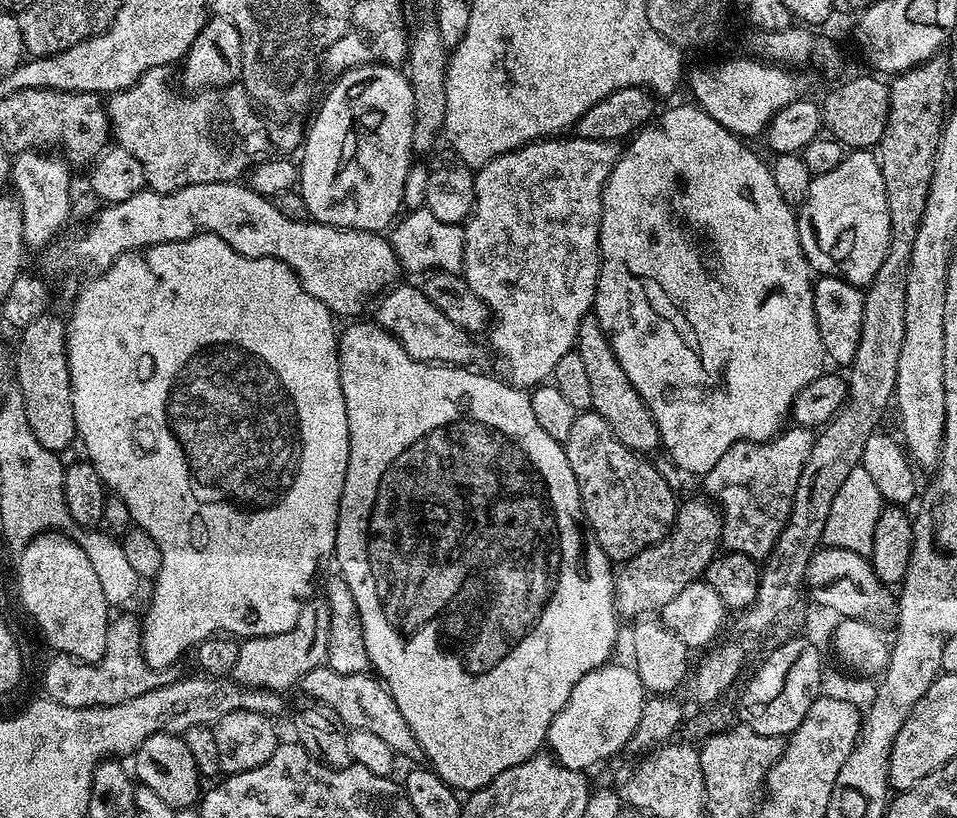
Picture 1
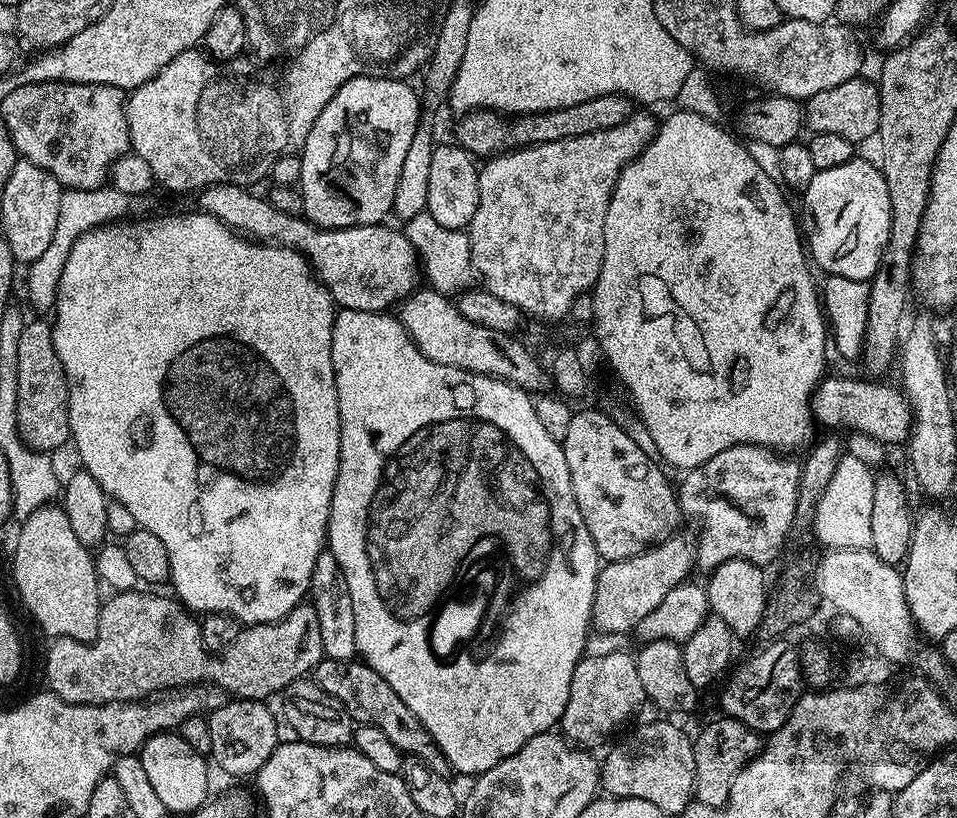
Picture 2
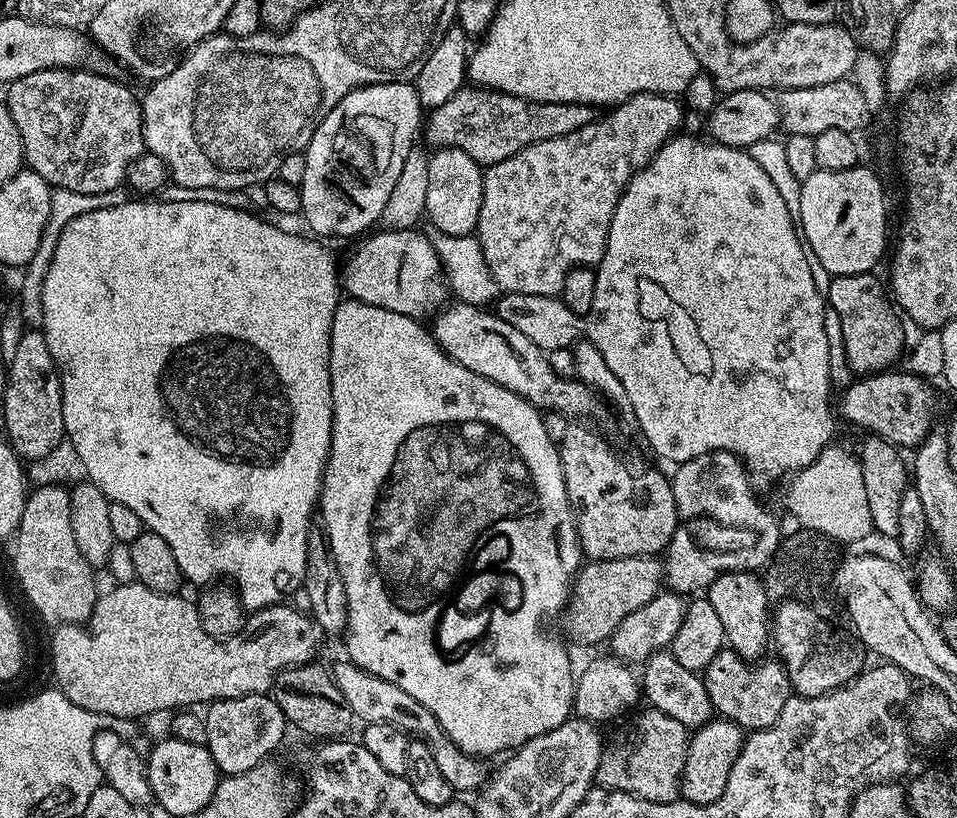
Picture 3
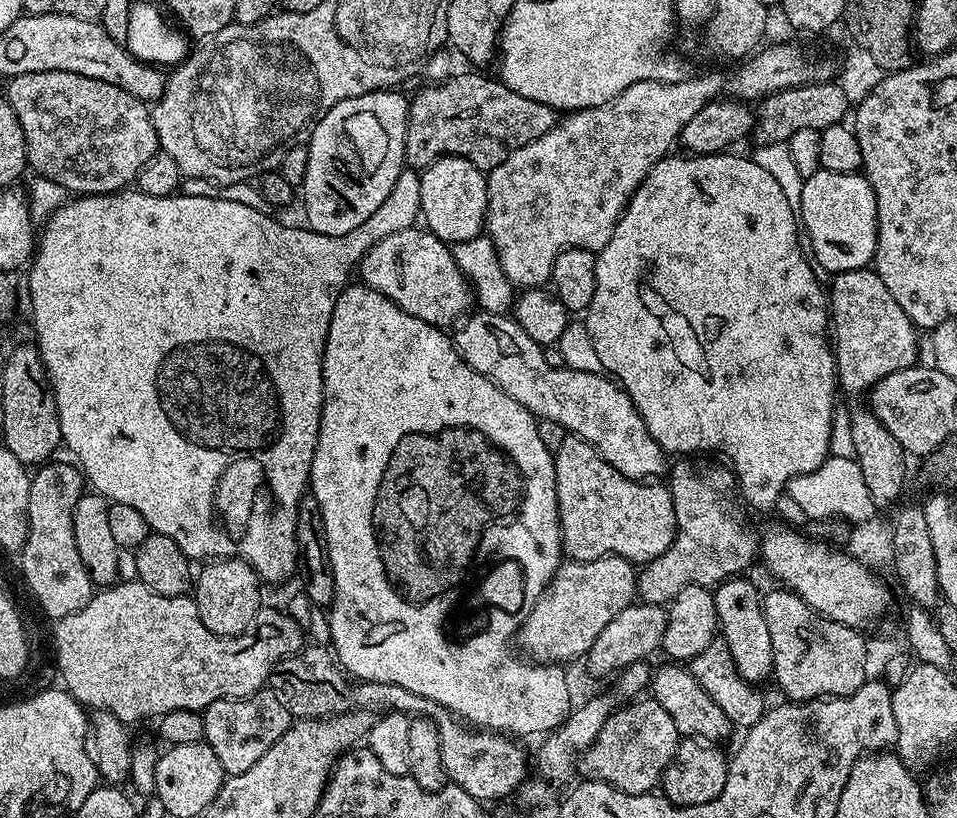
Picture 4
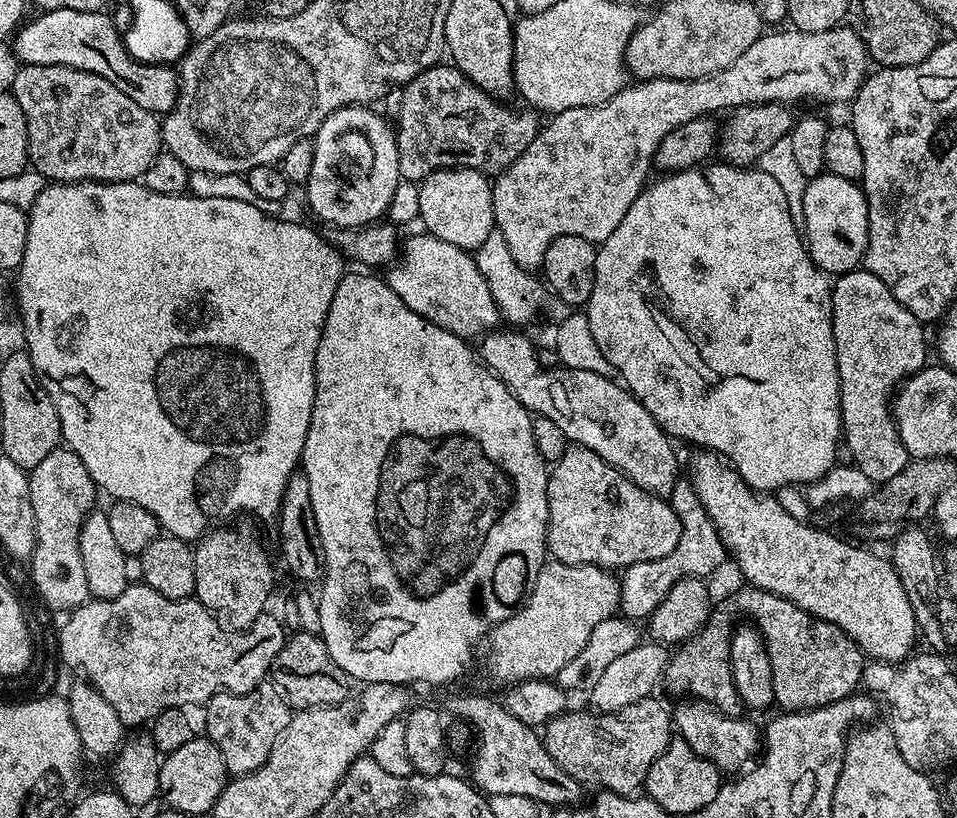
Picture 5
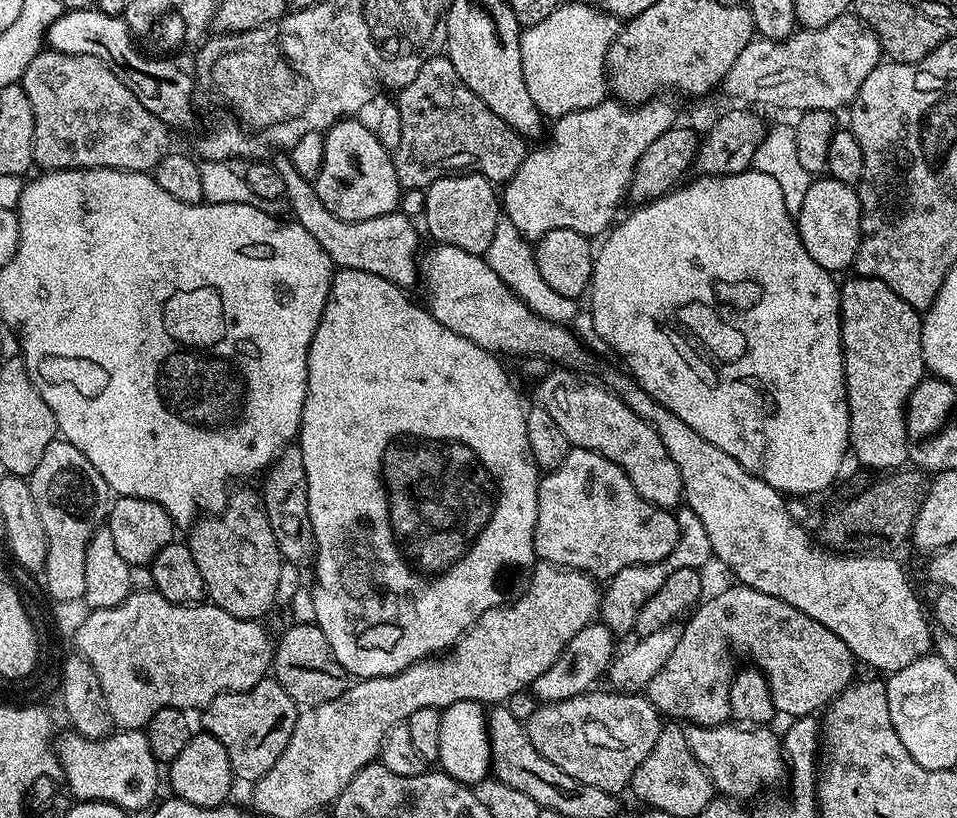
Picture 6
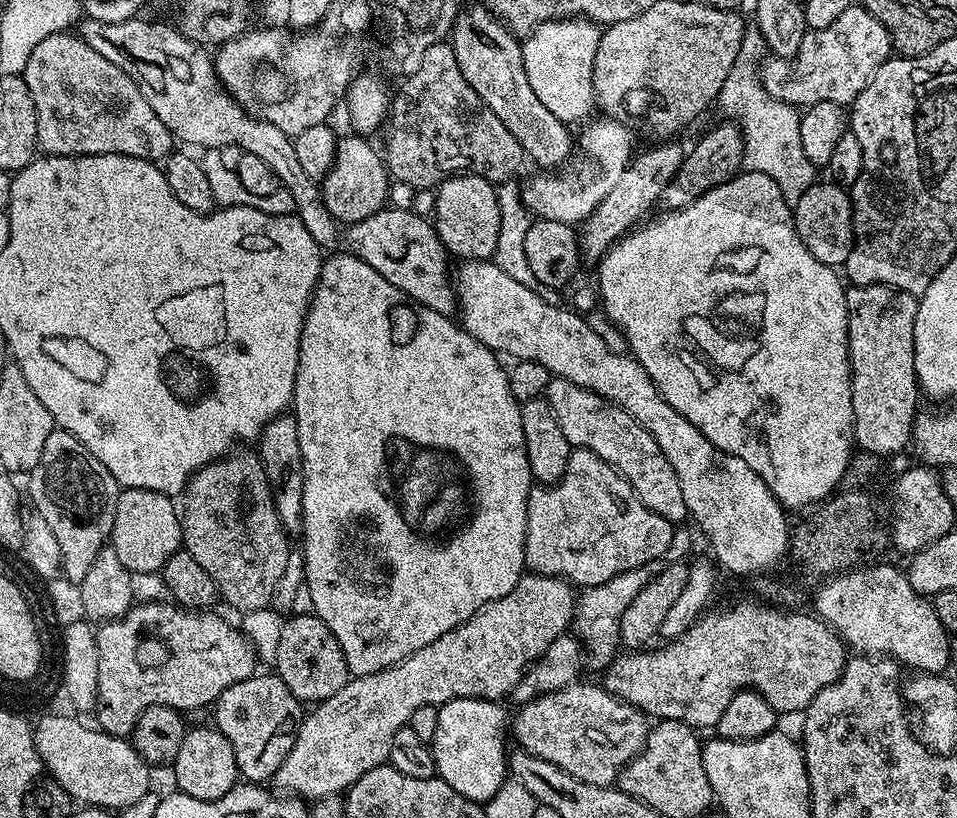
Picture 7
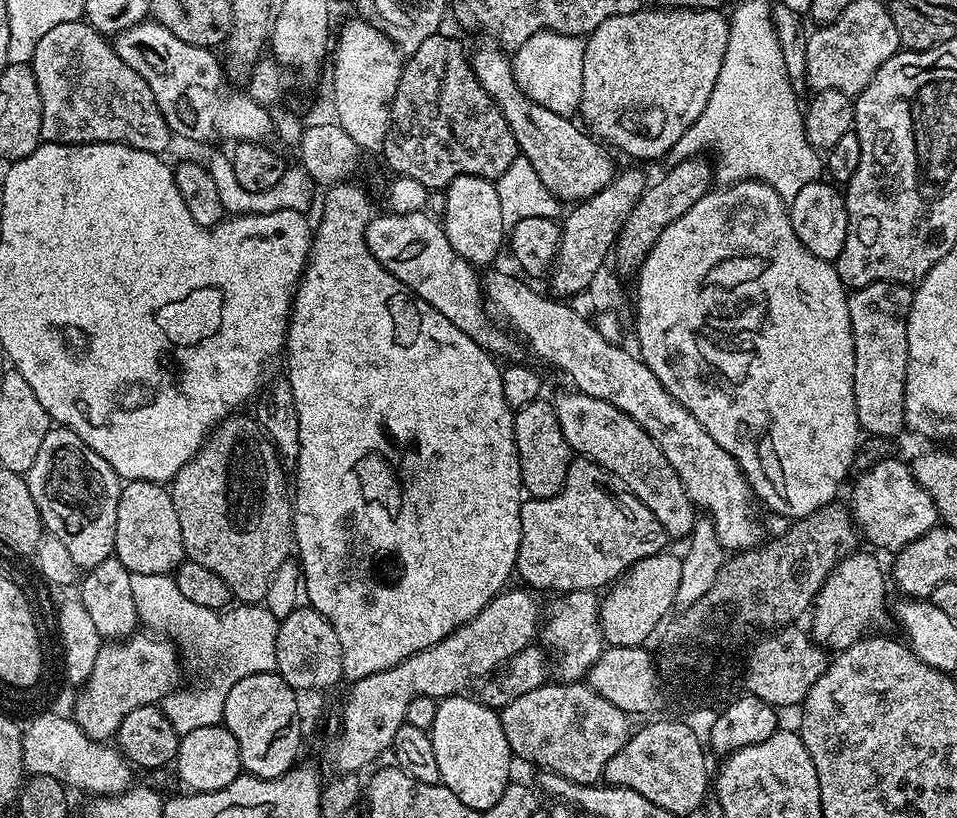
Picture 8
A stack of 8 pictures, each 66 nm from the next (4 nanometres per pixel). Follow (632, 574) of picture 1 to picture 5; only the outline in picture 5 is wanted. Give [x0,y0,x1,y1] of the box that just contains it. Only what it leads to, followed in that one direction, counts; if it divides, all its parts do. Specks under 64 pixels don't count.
[484,559,620,686]

